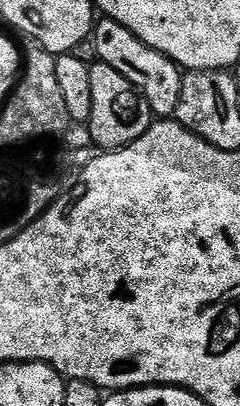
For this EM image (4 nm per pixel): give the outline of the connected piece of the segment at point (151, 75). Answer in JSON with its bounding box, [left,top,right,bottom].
[91,19,183,119]

